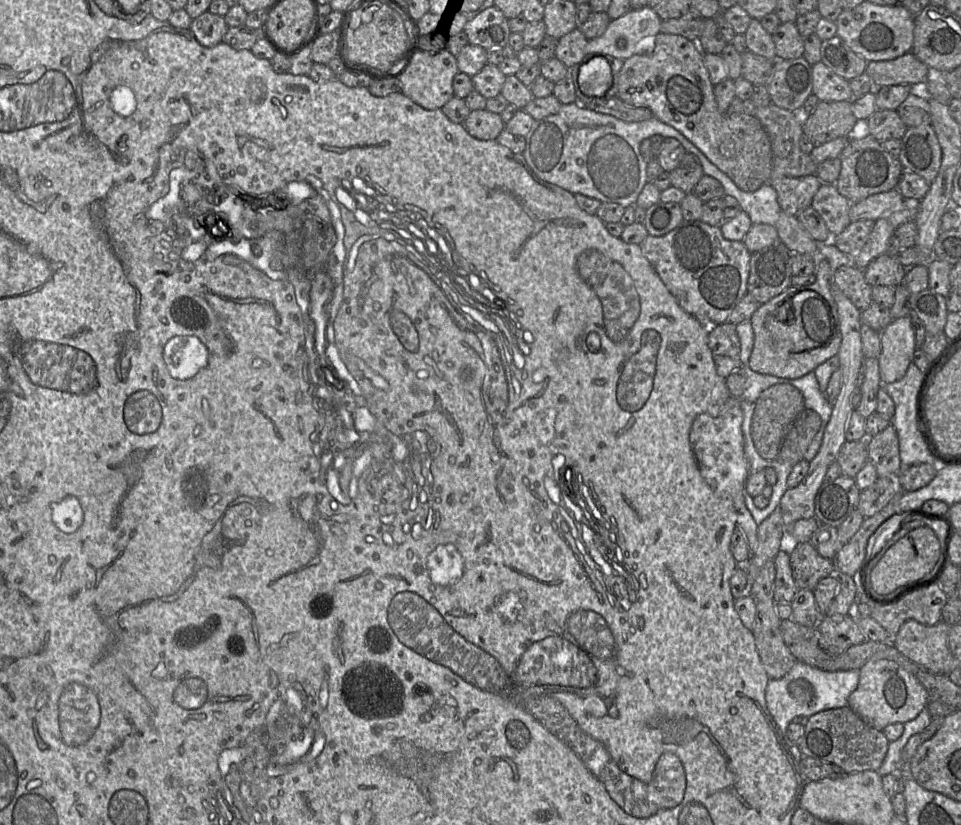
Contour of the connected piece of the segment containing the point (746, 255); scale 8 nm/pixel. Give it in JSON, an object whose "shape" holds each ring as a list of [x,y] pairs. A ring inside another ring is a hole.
{"shape":[[[700,220],[683,223],[663,236],[650,236],[639,244],[643,254],[676,298],[679,306],[706,326],[716,326],[728,321],[737,304],[747,294],[751,253],[742,241],[727,240],[719,226],[711,226]]]}

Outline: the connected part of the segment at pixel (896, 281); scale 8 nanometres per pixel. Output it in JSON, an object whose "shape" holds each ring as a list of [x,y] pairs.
{"shape":[[[889,253],[872,260],[863,274],[866,282],[873,286],[890,286],[896,288],[902,284],[907,268]]]}

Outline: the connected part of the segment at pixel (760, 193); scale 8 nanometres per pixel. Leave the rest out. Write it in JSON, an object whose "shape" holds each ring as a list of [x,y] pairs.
{"shape":[[[700,150],[699,156],[695,154],[701,162],[704,175],[711,176],[718,180],[724,188],[724,192],[726,196],[734,197],[740,205],[742,211],[746,212],[750,218],[752,224],[766,224],[770,226],[774,226],[779,218],[780,213],[782,212],[779,204],[777,202],[777,193],[772,185],[767,182],[766,184],[762,185],[758,190],[755,192],[744,192],[740,190],[734,182],[726,176],[722,171],[720,171]]]}

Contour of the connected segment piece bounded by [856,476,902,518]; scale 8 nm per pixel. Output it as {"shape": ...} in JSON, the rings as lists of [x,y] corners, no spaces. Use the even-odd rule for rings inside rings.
{"shape":[[[899,476],[880,477],[872,486],[860,492],[856,510],[864,518],[874,516],[900,491],[902,489],[900,488]]]}

